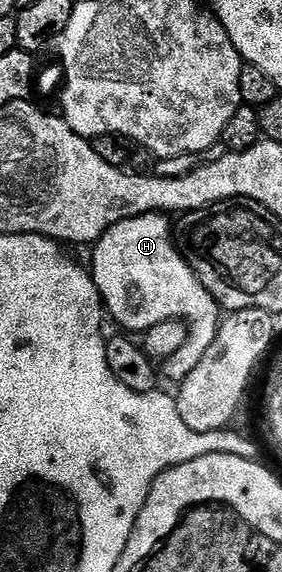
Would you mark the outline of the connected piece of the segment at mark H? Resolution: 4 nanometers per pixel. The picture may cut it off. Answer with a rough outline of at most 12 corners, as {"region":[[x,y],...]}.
{"region":[[123,219],[89,274],[110,322],[142,333],[174,319],[187,340],[169,378],[193,373],[221,308],[168,219]]}

